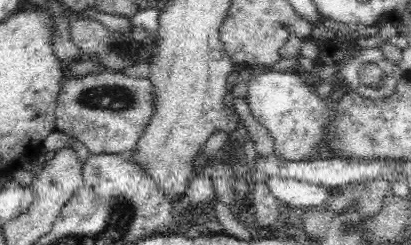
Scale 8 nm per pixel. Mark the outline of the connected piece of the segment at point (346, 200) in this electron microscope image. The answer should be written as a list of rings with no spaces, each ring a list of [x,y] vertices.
[[[367,180],[363,183],[350,183],[334,188],[329,199],[323,203],[334,211],[343,211],[349,203],[360,205],[360,215],[369,217],[381,207],[381,199],[392,193],[387,180]]]

